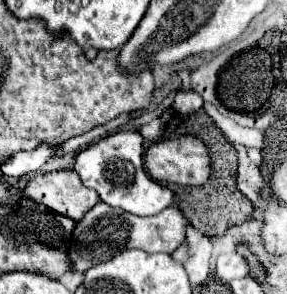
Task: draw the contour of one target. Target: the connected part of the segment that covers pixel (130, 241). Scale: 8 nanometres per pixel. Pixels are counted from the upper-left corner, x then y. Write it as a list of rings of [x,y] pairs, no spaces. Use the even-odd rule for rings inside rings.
[[[99,201],[87,215],[75,223],[75,233],[71,233],[69,243],[69,259],[71,269],[75,273],[85,273],[89,267],[113,259],[119,249],[143,249],[147,253],[173,253],[185,241],[185,229],[189,221],[177,207],[167,207],[159,215],[153,217],[137,217],[115,209],[103,201]]]

